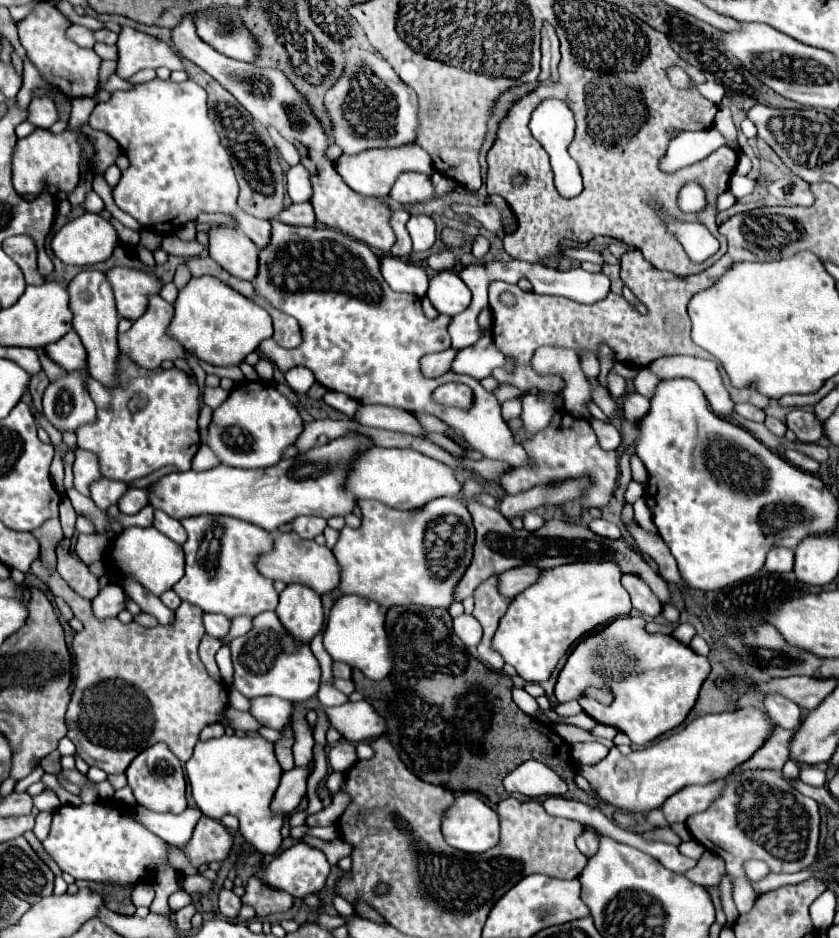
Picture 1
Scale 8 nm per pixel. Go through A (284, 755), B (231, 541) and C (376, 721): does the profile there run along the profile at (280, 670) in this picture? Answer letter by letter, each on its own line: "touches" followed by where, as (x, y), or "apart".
A: apart
B: touches (264, 611)
C: touches (305, 700)

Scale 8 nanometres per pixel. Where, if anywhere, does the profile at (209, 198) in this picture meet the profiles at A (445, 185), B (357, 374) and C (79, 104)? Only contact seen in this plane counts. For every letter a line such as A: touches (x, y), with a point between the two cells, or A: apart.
A: apart
B: touches (269, 235)
C: touches (91, 113)

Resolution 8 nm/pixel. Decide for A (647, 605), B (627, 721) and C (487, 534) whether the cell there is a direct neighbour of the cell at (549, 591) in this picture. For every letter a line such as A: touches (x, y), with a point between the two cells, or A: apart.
A: touches (627, 592)
B: touches (609, 622)
C: touches (587, 560)

